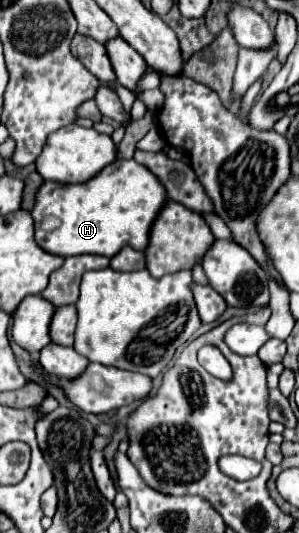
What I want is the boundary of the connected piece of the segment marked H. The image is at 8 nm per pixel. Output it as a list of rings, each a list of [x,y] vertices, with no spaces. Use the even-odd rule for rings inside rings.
[[[114,160],[84,184],[56,184],[52,180],[44,180],[36,192],[36,202],[32,208],[36,228],[34,238],[42,250],[62,258],[78,254],[100,254],[112,258],[124,246],[142,250],[148,244],[150,226],[166,198],[168,196],[164,192],[164,186],[158,184],[156,176],[152,176],[152,172],[148,172],[148,168],[144,168],[136,160]]]

